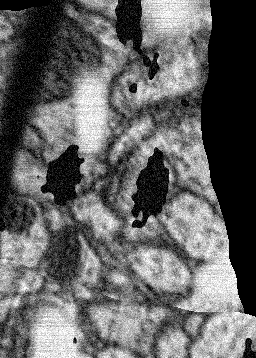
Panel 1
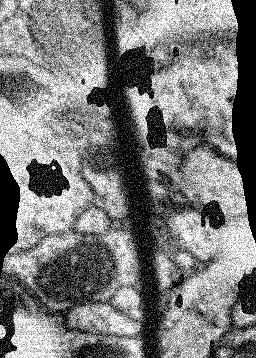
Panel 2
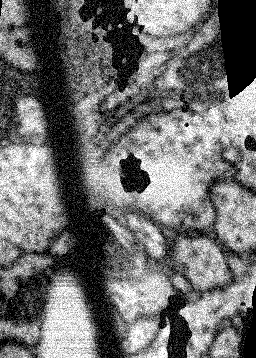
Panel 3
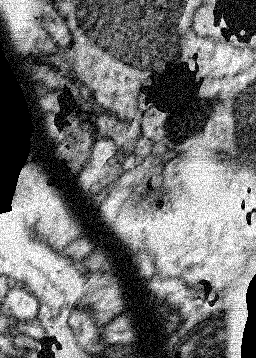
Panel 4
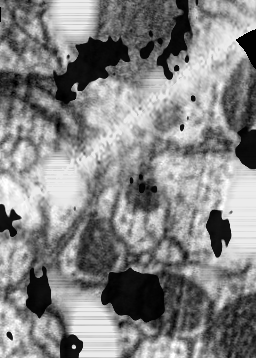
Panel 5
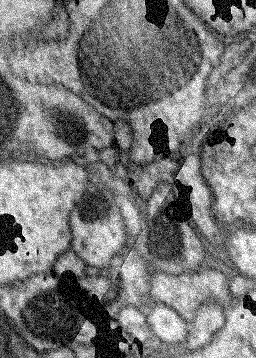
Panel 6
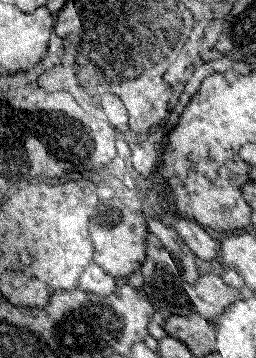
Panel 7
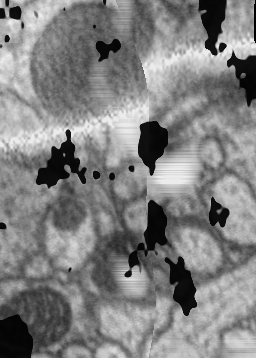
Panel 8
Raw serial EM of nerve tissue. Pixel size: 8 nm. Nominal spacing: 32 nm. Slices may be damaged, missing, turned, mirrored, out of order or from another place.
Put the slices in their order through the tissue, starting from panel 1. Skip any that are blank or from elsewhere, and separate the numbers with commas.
1, 8, 5, 6, 4, 2, 3, 7

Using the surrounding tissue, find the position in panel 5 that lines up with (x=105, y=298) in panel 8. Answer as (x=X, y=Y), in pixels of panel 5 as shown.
(x=102, y=278)

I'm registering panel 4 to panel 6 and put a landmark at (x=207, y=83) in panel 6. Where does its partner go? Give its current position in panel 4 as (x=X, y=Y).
(x=67, y=38)

